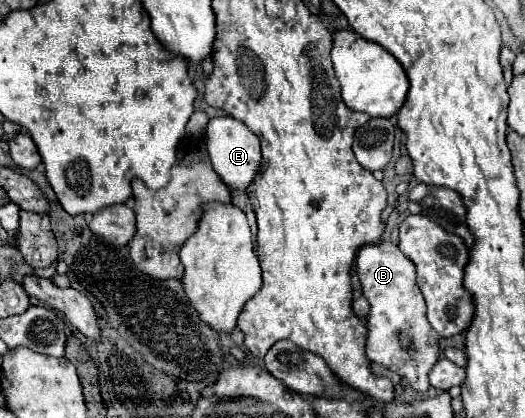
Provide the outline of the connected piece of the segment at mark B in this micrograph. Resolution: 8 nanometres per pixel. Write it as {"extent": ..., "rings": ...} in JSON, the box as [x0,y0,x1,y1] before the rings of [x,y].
{"extent":[357,241,439,395],"rings":[[[391,241],[363,245],[357,253],[357,275],[371,305],[367,329],[367,357],[397,371],[421,395],[429,391],[427,373],[439,357],[439,335],[425,317],[425,301],[415,283],[415,265]]]}

